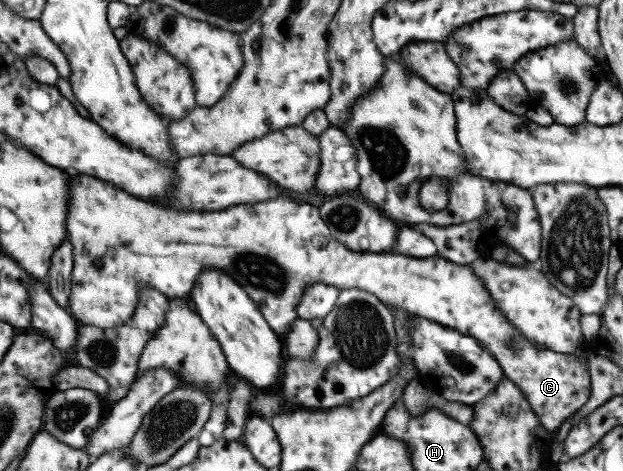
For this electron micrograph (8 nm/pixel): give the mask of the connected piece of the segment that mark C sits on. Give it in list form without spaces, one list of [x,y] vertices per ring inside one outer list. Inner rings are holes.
[[[72,172],[70,182],[68,183],[68,210],[66,215],[66,238],[72,245],[73,259],[72,268],[70,271],[70,286],[68,295],[68,313],[77,324],[86,324],[95,328],[107,329],[107,327],[117,327],[120,324],[129,322],[133,311],[135,310],[136,303],[138,302],[138,291],[142,287],[152,287],[155,291],[162,293],[166,298],[171,297],[185,297],[192,290],[195,285],[196,275],[199,275],[203,269],[216,269],[222,271],[225,275],[229,275],[230,278],[247,293],[247,297],[251,299],[253,303],[258,307],[258,311],[263,316],[263,320],[269,325],[269,328],[275,335],[283,336],[290,330],[291,323],[297,319],[295,317],[295,306],[301,299],[302,293],[306,287],[313,285],[314,283],[324,283],[325,285],[332,285],[339,290],[355,288],[367,293],[373,294],[379,301],[385,305],[389,310],[391,307],[398,307],[399,310],[404,310],[411,316],[419,316],[422,319],[427,319],[437,323],[439,326],[447,327],[449,329],[456,330],[460,335],[465,335],[475,339],[483,350],[486,350],[499,364],[501,371],[508,382],[513,383],[523,396],[527,398],[531,409],[535,412],[537,419],[541,426],[543,426],[548,432],[552,432],[565,418],[568,418],[574,414],[586,401],[590,395],[590,381],[588,378],[588,368],[585,362],[581,362],[574,353],[563,354],[553,351],[549,351],[546,348],[539,348],[535,346],[533,342],[529,342],[517,329],[513,328],[505,317],[501,316],[501,312],[494,307],[492,297],[486,290],[482,281],[471,271],[470,266],[459,265],[457,263],[451,263],[446,259],[443,259],[437,255],[432,255],[427,258],[410,258],[401,254],[395,254],[391,251],[383,253],[371,253],[371,252],[356,252],[347,249],[339,240],[333,239],[328,232],[327,226],[320,218],[318,209],[311,207],[311,205],[297,205],[297,203],[291,203],[287,201],[285,197],[276,197],[268,199],[255,205],[235,205],[235,207],[227,207],[219,211],[175,211],[172,207],[158,205],[157,203],[135,198],[129,195],[126,191],[112,186],[107,181],[100,180],[99,178],[92,178],[90,175],[79,174]]]

